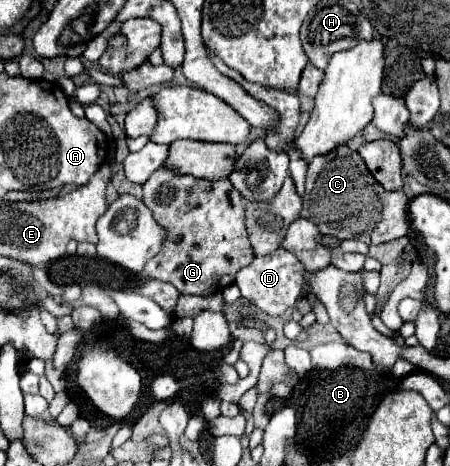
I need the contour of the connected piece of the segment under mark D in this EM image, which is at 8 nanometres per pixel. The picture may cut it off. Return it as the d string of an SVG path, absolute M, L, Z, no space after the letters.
M276 249L270 255L256 257L248 267L240 269L236 275L236 285L240 287L242 297L268 315L282 315L286 309L290 309L302 293L302 283L304 283L304 265L296 255L284 249Z

